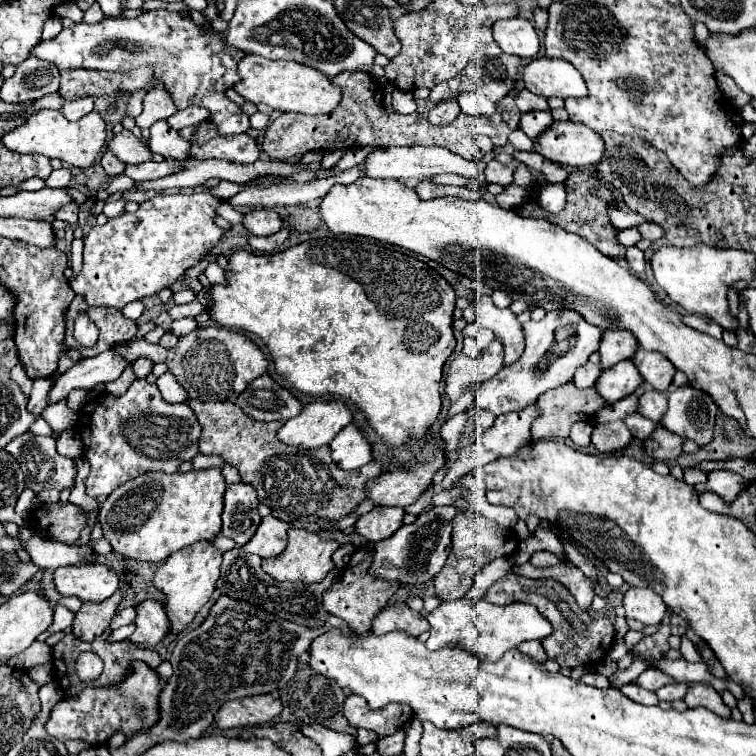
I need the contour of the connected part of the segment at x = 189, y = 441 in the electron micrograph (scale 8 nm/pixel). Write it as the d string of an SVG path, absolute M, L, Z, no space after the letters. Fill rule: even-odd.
M135 379L121 397L103 393L87 401L79 411L79 433L91 463L87 495L103 499L129 479L155 471L175 473L183 461L191 461L199 453L201 425L187 403L165 403L155 385Z

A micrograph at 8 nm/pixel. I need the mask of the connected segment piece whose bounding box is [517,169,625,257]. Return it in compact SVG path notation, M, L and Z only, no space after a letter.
M577 169L573 173L569 173L567 181L565 181L565 191L567 191L567 207L557 213L557 215L551 215L547 213L545 209L541 209L537 203L533 201L527 201L525 205L521 205L517 209L519 215L523 217L539 217L539 219L547 219L567 231L573 231L577 235L581 235L583 239L587 239L591 245L595 245L603 255L609 255L609 257L623 257L625 255L625 247L615 239L615 233L617 229L611 225L609 221L609 215L607 215L607 203L609 201L615 201L611 191L601 183L601 179L597 179L591 171L587 169Z

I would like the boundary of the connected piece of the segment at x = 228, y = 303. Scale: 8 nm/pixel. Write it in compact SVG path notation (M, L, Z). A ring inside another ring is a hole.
M337 235L337 237L327 237L327 239L313 239L313 241L305 241L299 243L283 253L275 253L275 255L253 255L249 251L237 251L229 257L229 265L225 269L225 277L229 281L229 287L219 287L213 285L211 287L211 297L215 299L215 307L211 307L211 317L227 329L243 329L243 331L251 331L257 337L261 337L261 341L267 345L273 363L275 363L275 371L285 377L297 391L305 393L305 395L313 395L313 397L321 397L321 395L331 395L337 399L347 399L351 401L367 419L369 427L375 431L375 435L389 447L401 447L413 439L421 439L425 437L425 433L429 431L429 427L435 423L439 411L441 411L441 393L439 393L439 383L443 377L443 365L447 361L447 357L453 353L455 347L455 337L453 337L453 329L451 329L451 321L453 321L453 309L455 309L455 289L435 271L431 269L427 263L409 257L405 253L399 251L389 251L385 247L377 247L375 251L371 247L365 247L351 237L345 235ZM369 255L375 255L375 261L369 261Z

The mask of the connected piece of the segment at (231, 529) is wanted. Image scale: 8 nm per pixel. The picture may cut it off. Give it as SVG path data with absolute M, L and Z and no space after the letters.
M231 483L225 491L223 509L223 535L231 537L239 547L243 547L257 531L261 517L257 513L255 489L247 483Z

